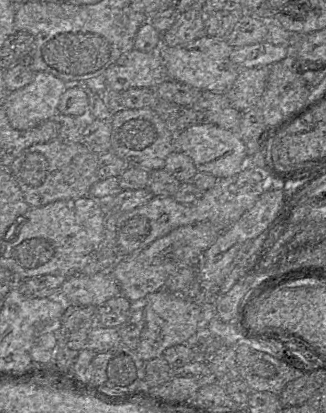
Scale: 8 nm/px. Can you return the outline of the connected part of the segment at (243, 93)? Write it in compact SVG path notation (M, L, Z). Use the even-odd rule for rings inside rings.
M269 66L241 69L226 93L231 105L241 112L254 107L264 92L268 74Z

